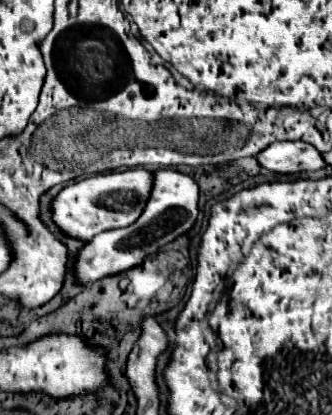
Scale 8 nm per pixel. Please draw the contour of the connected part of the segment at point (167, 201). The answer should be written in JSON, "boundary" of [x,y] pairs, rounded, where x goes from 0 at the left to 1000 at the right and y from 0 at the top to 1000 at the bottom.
{"boundary":[[[521,407],[461,412],[455,475],[443,480],[443,499],[431,504],[425,523],[389,547],[334,552],[286,566],[226,614],[220,663],[232,687],[256,692],[322,663],[346,663],[407,639],[425,639],[437,614],[473,610],[485,595],[551,566],[563,552],[575,552],[575,542],[593,528],[593,480],[599,480],[599,451],[575,427]]]}

